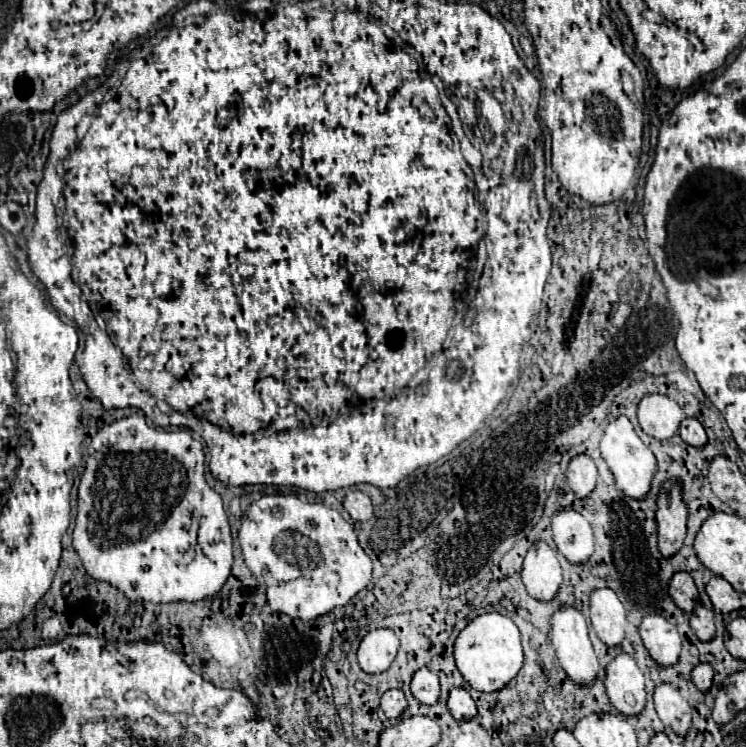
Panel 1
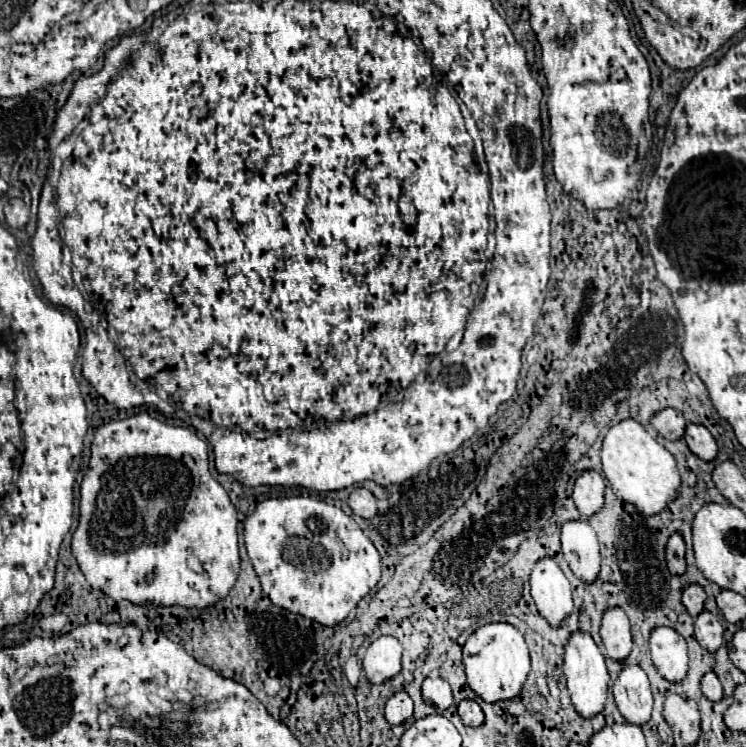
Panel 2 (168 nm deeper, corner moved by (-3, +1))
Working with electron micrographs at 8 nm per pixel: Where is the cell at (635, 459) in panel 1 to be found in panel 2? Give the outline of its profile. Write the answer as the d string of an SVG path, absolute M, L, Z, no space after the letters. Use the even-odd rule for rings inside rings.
M624 419L606 433L602 443L602 469L616 497L632 503L644 515L660 513L674 497L682 495L682 479L674 455L634 419Z

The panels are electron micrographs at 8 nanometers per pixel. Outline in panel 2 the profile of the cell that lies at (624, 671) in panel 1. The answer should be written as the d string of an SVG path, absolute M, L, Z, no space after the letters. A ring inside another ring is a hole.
M626 665L616 683L614 699L622 717L632 725L644 725L652 713L652 691L646 673L638 665Z

